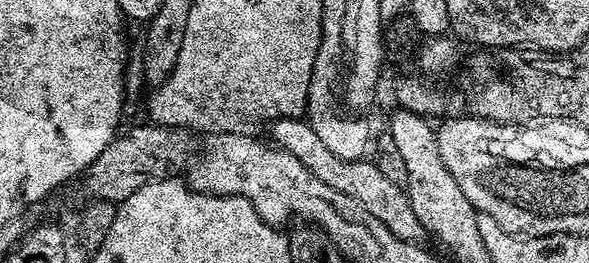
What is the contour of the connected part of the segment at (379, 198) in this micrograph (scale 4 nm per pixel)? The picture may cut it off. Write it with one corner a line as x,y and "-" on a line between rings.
279,118
271,123
270,128
272,128
271,141
281,150
288,151
292,156
297,157
314,176
318,177
318,180
325,181
330,188
335,188
338,192
350,196
351,199
358,200
366,212
386,224
390,232
393,232
399,239
419,243
425,241
427,230
415,215
407,191
391,183
379,171
375,161
368,158
348,161
335,155
319,138
318,132
315,132
311,123
302,118

